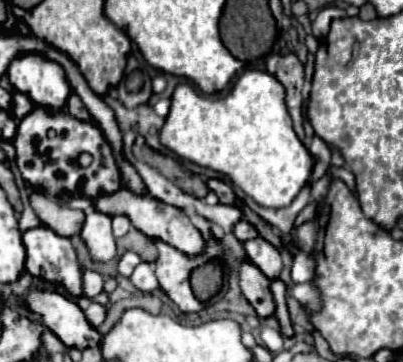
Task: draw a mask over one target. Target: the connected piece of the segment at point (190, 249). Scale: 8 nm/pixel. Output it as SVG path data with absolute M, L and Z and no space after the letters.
M121 188L115 194L95 198L95 206L99 212L105 212L107 216L117 216L117 214L129 216L129 220L135 228L139 228L141 232L145 232L153 240L163 240L163 242L171 244L173 248L177 248L179 252L183 252L189 258L197 258L205 250L207 242L201 236L201 232L191 224L187 214L183 214L183 210L179 210L175 206L169 206L169 204L163 204L161 200L155 200L153 196L135 196L133 192L127 192L125 188Z

